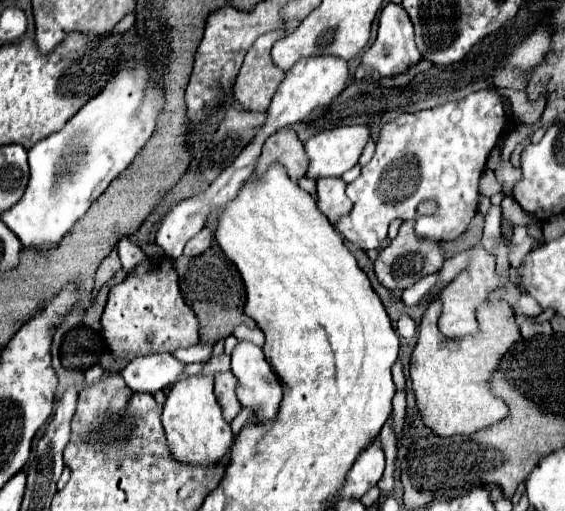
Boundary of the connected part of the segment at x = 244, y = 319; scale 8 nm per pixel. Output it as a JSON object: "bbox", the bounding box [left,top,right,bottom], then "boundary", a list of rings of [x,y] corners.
{"bbox":[175,247,255,343],"boundary":[[[209,247],[205,253],[197,257],[179,257],[175,261],[175,269],[179,273],[179,287],[185,303],[195,311],[201,323],[201,341],[217,343],[223,337],[229,337],[237,325],[255,327],[255,321],[243,313],[245,305],[245,289],[237,267],[223,255],[219,247]]]}

